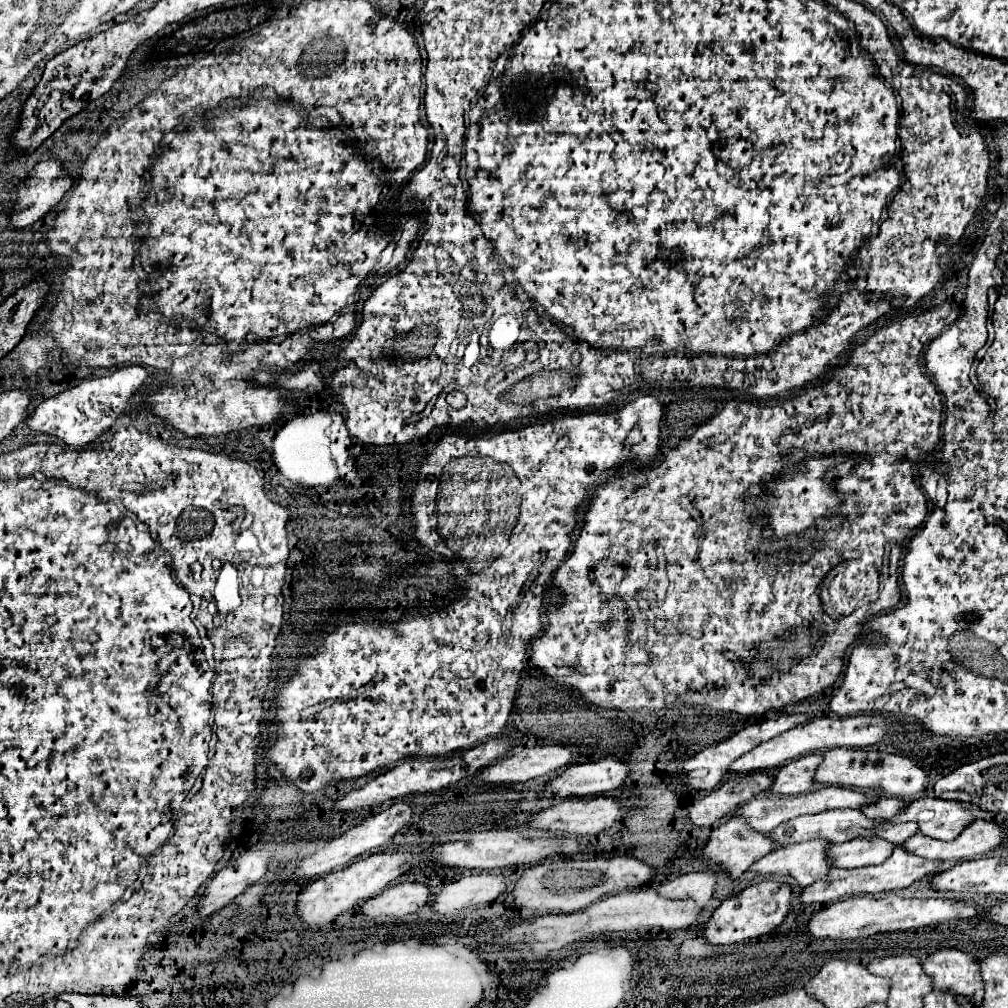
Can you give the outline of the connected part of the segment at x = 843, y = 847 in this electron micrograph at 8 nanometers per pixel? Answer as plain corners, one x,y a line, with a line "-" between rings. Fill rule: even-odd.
859,837
839,845
831,845
829,857
835,867
855,869
867,865
879,865
893,853
893,843
879,837

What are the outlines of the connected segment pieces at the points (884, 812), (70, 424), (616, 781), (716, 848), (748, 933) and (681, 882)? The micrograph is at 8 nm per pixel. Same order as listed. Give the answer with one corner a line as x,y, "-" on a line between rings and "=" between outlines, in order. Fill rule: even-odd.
881,797
875,805
865,807
861,811
865,811
867,817
871,817
871,819
891,819
897,813
901,813
901,809
905,805
909,805
909,803
901,801
901,799
895,799
895,797
=
131,365
117,369
107,377
81,381
77,387
39,403
35,413
27,417
27,425
39,433
59,437
67,445
87,447
109,431
109,427
125,413
127,401
139,391
139,385
145,385
149,379
153,379
153,375
145,367
=
607,755
599,761
579,763
549,781
549,791
559,797
595,797
613,791
629,777
629,763
=
731,817
727,823
719,825
711,837
709,843
703,849
703,857
711,859
713,863
719,863
721,869
729,871
731,877
739,879
755,861
759,861
761,857
765,857
767,853
775,851
779,845
775,843
775,839
769,833
757,833
747,825
745,817
=
759,881
755,885
749,885
747,889
739,891
737,895
725,899
711,915
705,937
713,945
729,945
729,943
741,943
743,939
753,939
759,935
765,935
773,931
791,911
791,887
787,883
779,881
=
701,869
701,871
679,875
659,885
657,891
667,899
693,897
695,901
699,901
699,905
705,905
711,899
715,887
717,887
717,873
711,869

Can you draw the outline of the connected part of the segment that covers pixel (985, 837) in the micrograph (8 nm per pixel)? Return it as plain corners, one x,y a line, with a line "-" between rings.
973,821
955,841
939,841
927,835
913,835
903,847
919,857
941,861
965,861
997,849
1007,839
1005,829
995,821

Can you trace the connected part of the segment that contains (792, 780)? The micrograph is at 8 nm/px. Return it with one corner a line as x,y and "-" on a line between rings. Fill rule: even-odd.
821,753
789,761
787,765
781,767
777,777
773,779
771,791
781,793
781,795
803,795
803,793
809,793
813,789
815,773
817,773
817,767
821,765
821,761
823,761

